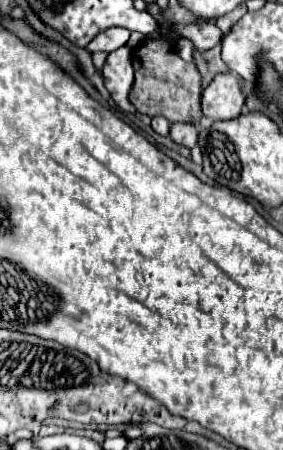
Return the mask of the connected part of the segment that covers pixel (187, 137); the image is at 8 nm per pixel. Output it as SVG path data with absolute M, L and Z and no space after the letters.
M172 123L172 129L170 129L170 137L176 141L176 143L182 143L186 147L194 147L194 143L198 141L198 129L194 123Z

